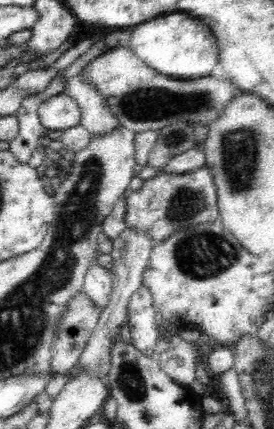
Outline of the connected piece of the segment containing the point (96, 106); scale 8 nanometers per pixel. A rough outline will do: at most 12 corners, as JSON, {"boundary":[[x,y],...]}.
{"boundary":[[80,74],[64,93],[77,101],[80,124],[93,136],[121,126],[108,100]]}

